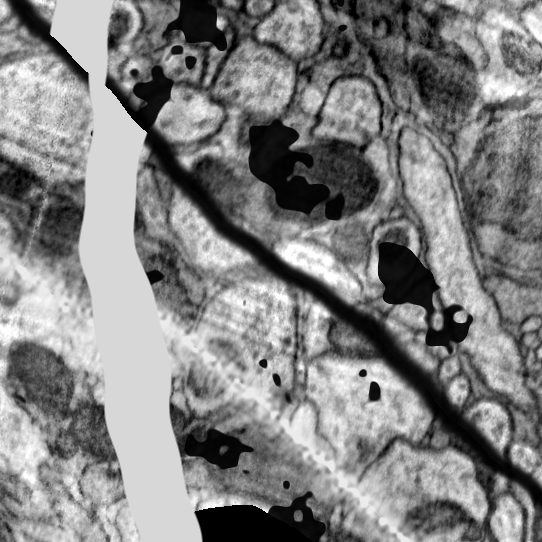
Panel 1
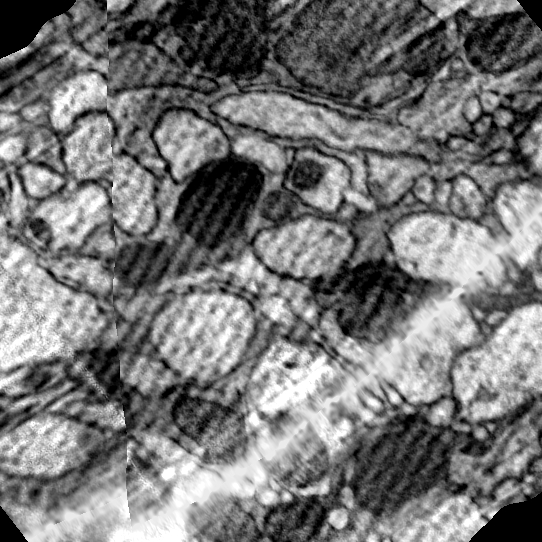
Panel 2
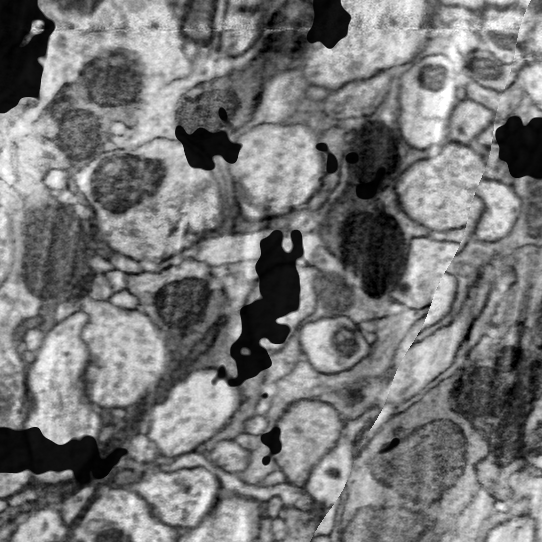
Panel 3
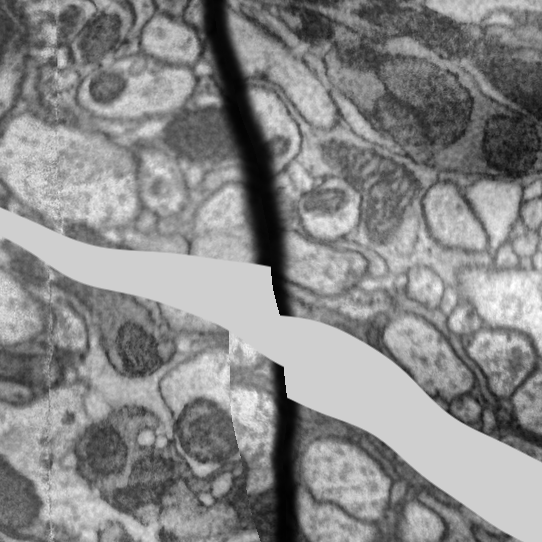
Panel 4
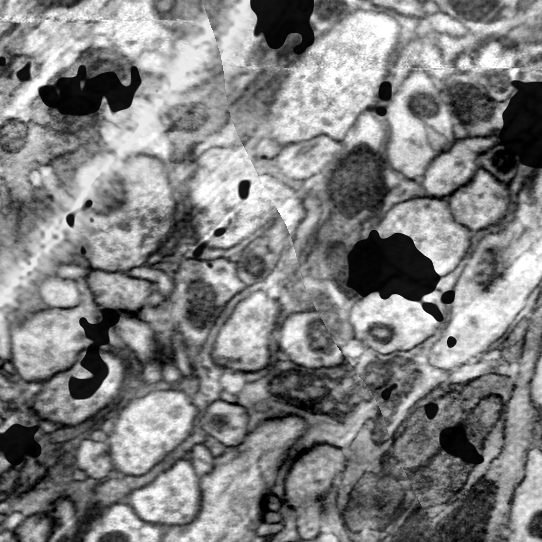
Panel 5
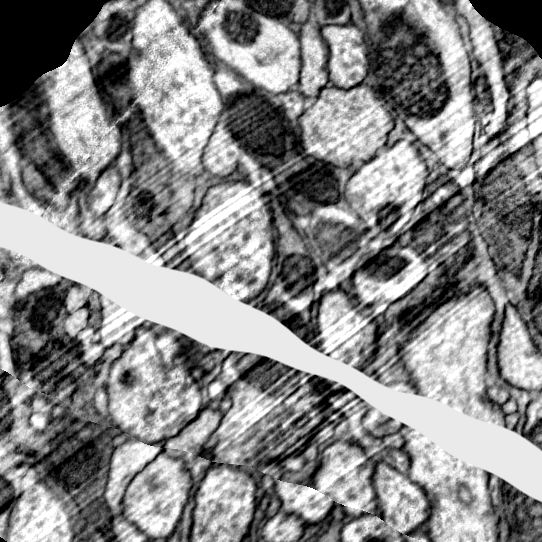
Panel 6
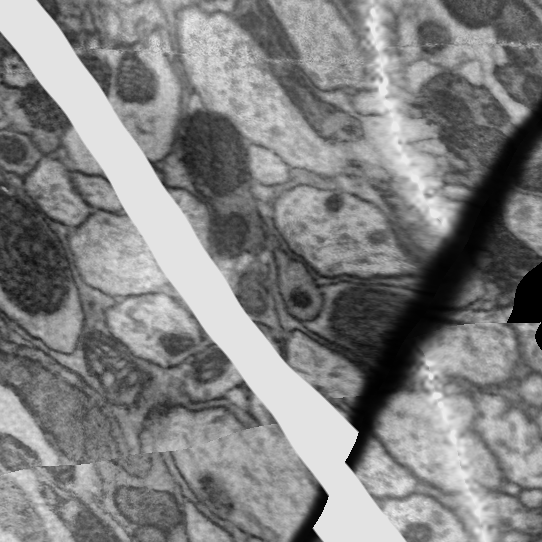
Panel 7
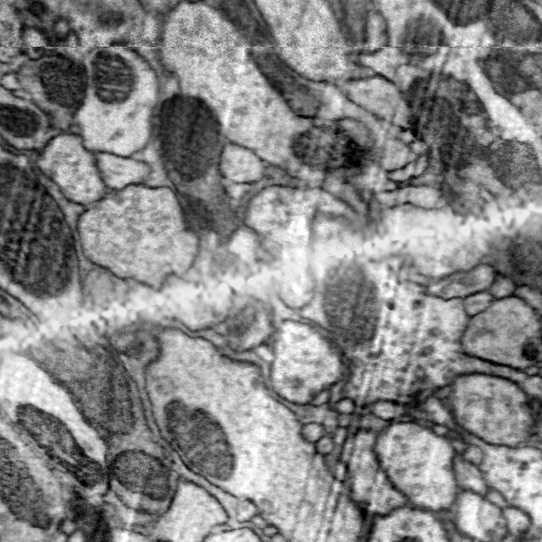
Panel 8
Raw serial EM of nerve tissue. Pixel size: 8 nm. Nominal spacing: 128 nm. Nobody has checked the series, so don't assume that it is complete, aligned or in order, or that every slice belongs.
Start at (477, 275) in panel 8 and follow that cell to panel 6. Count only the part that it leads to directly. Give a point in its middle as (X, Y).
(189, 444)

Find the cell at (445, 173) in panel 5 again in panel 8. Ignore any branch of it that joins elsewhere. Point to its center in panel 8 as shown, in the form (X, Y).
(117, 173)

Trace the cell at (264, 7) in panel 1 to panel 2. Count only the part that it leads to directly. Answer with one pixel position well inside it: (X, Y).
(28, 113)

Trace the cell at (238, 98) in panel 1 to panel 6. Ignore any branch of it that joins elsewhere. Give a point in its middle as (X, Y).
(344, 126)

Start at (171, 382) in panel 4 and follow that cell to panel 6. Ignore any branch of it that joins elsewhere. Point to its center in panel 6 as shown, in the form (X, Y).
(149, 402)

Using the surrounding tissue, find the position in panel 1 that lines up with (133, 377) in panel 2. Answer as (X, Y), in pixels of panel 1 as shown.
(146, 212)

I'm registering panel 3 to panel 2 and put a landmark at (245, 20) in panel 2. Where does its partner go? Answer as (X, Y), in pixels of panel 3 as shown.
(492, 422)

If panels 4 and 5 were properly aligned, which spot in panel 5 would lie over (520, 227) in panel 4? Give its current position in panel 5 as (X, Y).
(287, 520)

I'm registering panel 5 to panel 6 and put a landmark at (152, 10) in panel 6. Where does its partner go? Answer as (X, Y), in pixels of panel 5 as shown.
(371, 22)

